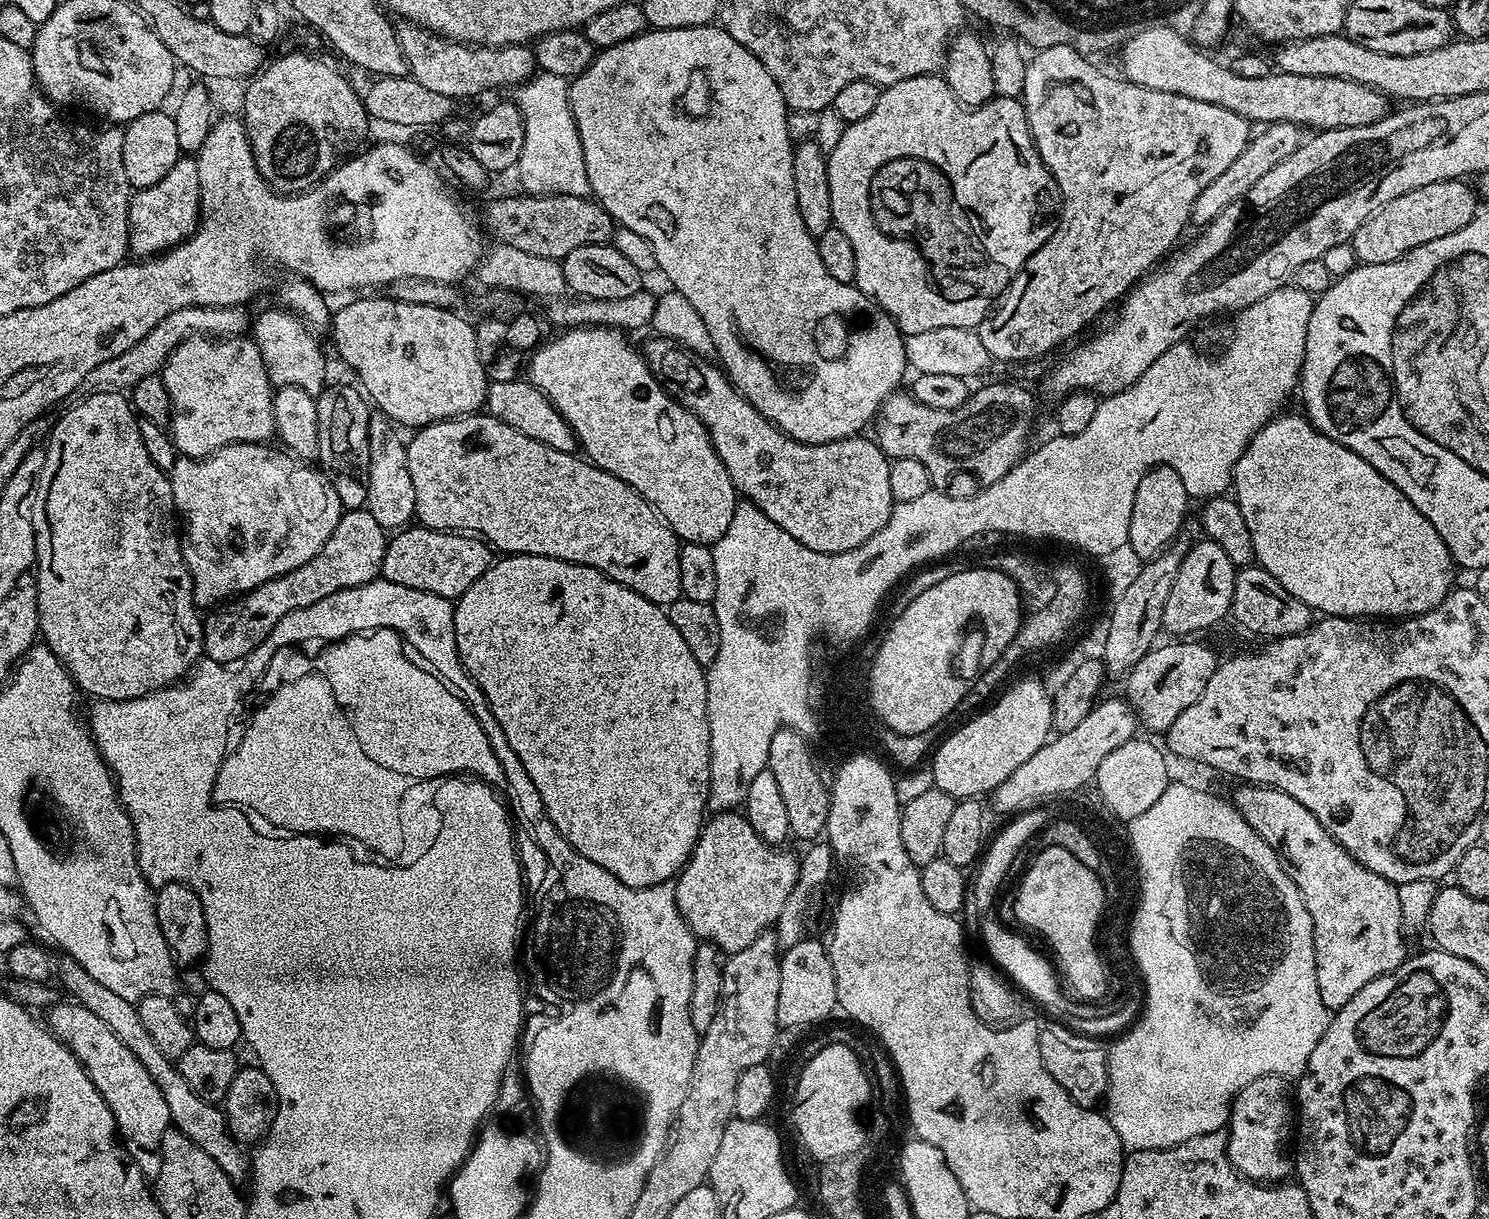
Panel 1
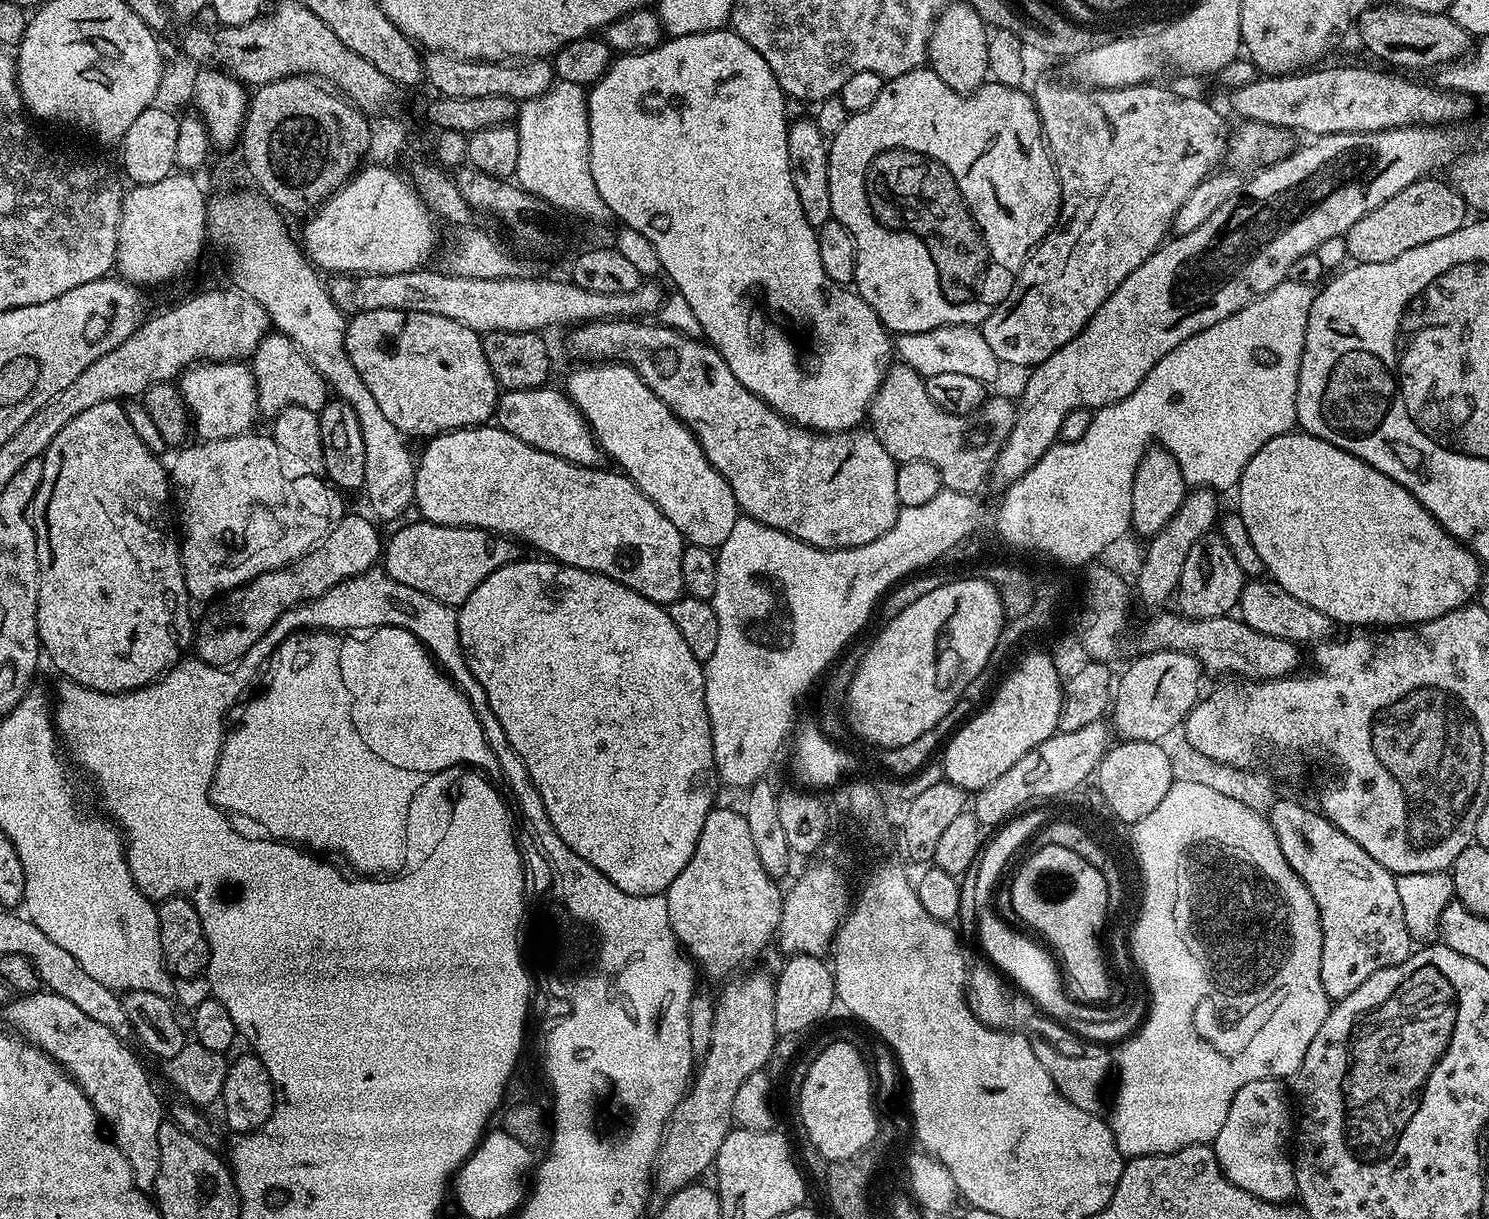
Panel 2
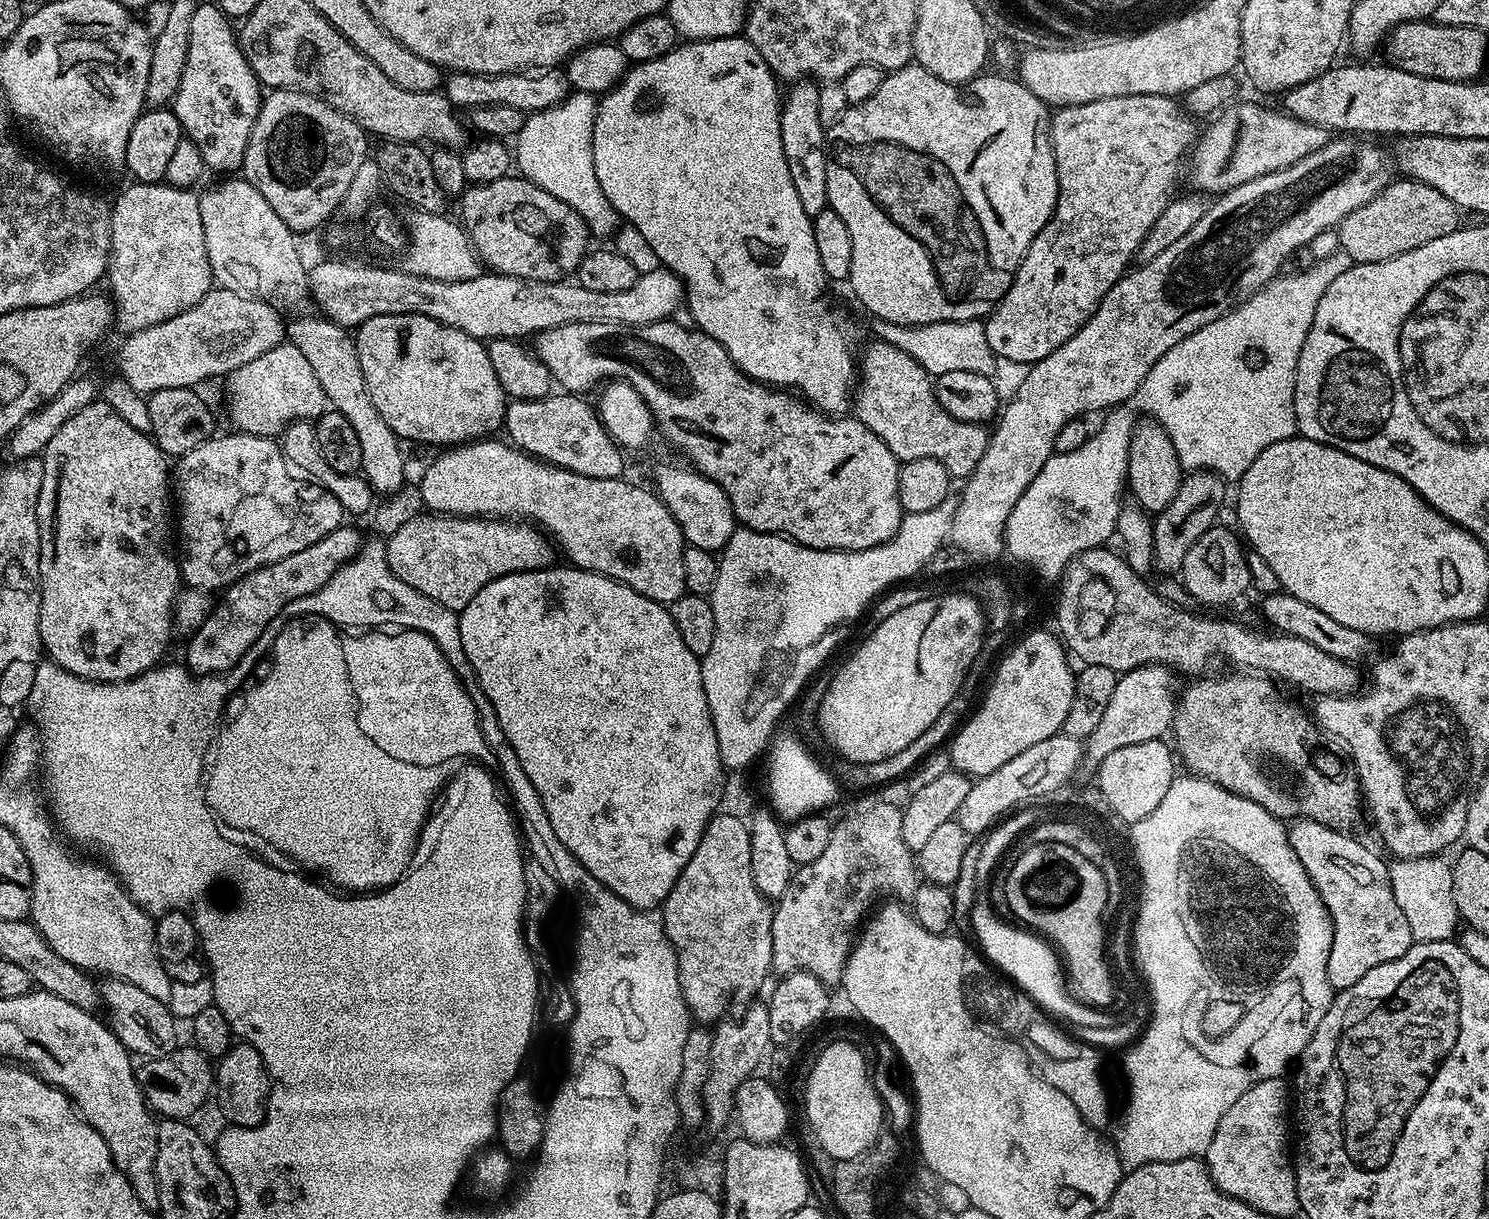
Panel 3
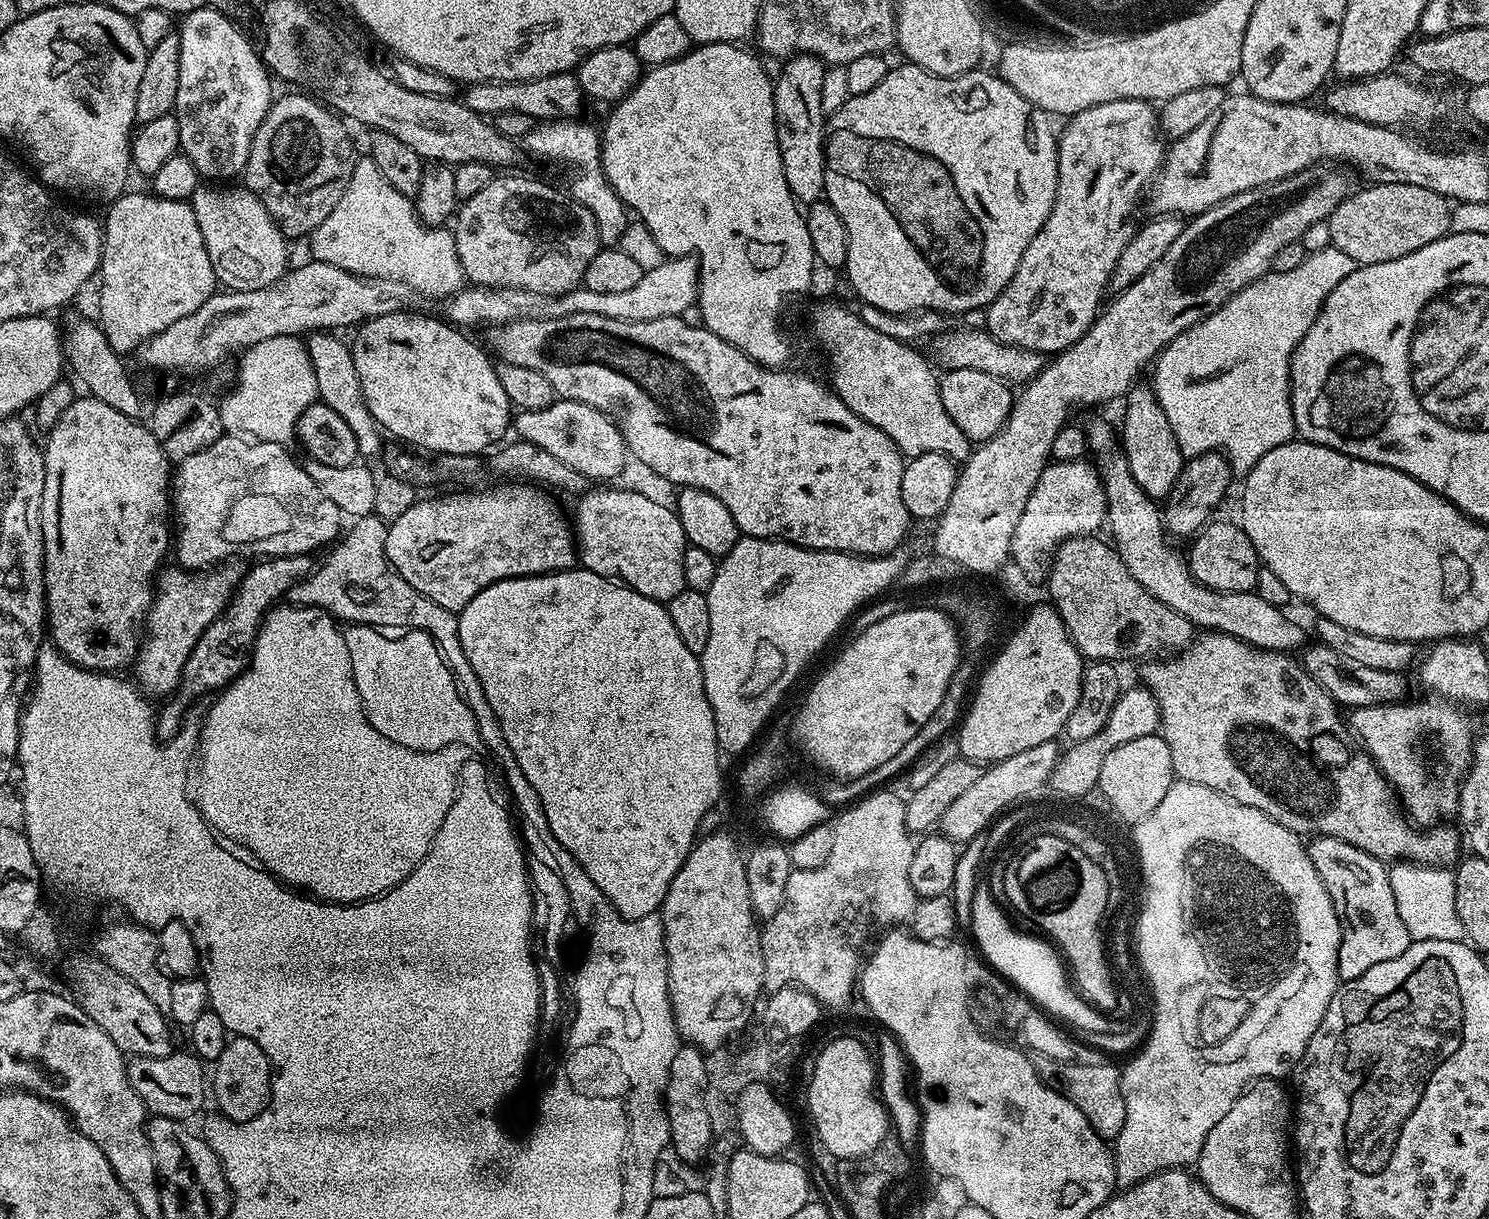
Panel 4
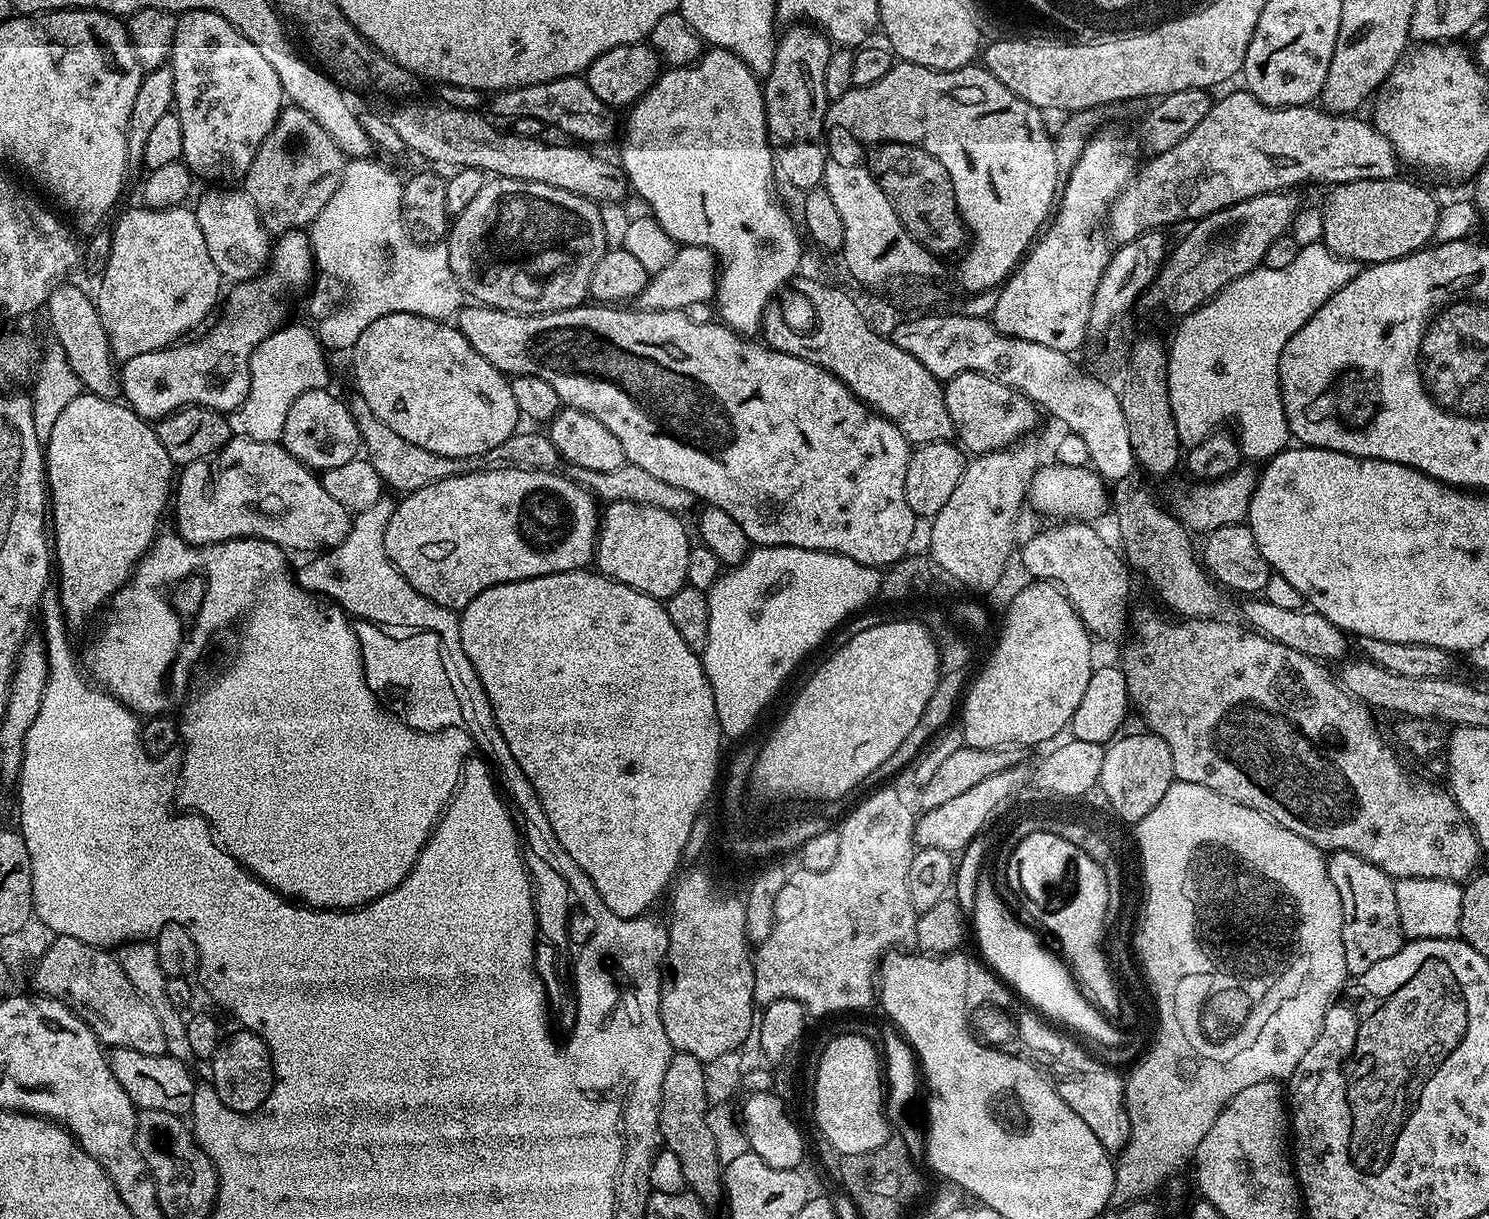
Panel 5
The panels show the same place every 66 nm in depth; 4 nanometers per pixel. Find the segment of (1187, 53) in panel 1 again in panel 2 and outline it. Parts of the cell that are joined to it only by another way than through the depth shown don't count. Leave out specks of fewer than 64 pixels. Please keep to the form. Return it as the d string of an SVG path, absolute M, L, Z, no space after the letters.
M1316 66L1311 70L1304 70L1291 73L1287 76L1264 76L1257 78L1254 82L1250 82L1250 86L1242 86L1241 88L1231 89L1232 108L1240 115L1241 121L1253 120L1254 122L1262 122L1269 124L1275 128L1286 128L1293 134L1299 134L1300 131L1309 132L1309 137L1315 138L1325 136L1326 134L1338 134L1339 132L1377 132L1378 130L1390 130L1391 128L1414 128L1417 126L1456 126L1459 120L1464 120L1472 112L1473 97L1468 96L1465 92L1454 92L1447 88L1433 86L1431 83L1419 84L1416 80L1407 80L1407 75L1397 74L1392 70L1384 70L1388 72L1378 72L1374 68L1320 68L1324 66Z

